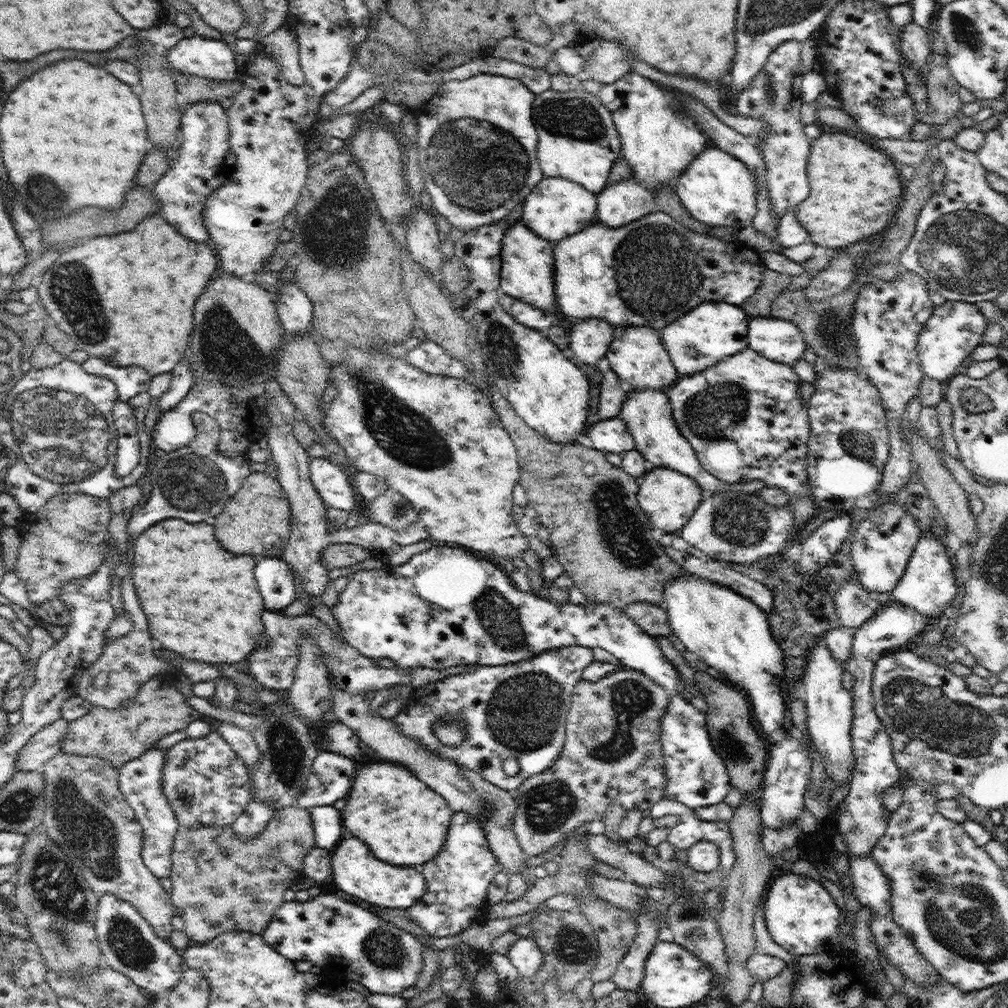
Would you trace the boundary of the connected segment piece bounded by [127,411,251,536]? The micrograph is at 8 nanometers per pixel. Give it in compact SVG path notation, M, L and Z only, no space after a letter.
M196 411L191 414L191 419L197 432L195 439L181 449L162 453L154 468L149 470L151 496L139 511L132 513L127 525L127 532L130 534L138 536L164 518L182 518L194 524L202 522L208 516L216 516L222 512L226 501L240 490L246 477L250 476L247 451L234 458L220 454L216 445L220 428L215 418Z

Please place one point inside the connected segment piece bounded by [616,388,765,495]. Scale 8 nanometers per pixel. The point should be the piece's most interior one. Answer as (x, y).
(648, 415)

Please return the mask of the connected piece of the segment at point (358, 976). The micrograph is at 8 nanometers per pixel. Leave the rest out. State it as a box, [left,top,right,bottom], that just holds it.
[262,893,424,995]

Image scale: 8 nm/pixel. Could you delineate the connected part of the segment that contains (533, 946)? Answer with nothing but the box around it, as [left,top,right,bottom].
[507,937,544,976]

